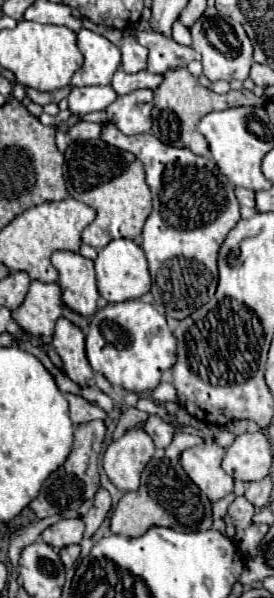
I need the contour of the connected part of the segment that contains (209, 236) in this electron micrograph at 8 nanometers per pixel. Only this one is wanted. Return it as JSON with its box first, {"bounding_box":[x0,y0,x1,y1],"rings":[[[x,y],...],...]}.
{"bounding_box":[102,124,240,320],"rings":[[[104,124],[102,140],[106,140],[108,144],[114,144],[116,148],[132,152],[144,164],[146,184],[150,186],[150,192],[154,198],[152,214],[148,216],[144,230],[142,230],[142,248],[146,252],[146,258],[150,264],[150,274],[152,274],[152,296],[154,296],[156,306],[162,308],[166,316],[184,320],[194,310],[202,308],[216,292],[218,250],[220,250],[224,238],[228,236],[228,232],[240,220],[240,206],[234,196],[234,184],[230,184],[230,180],[226,180],[224,176],[218,176],[218,168],[214,174],[214,162],[210,162],[208,158],[196,156],[188,148],[166,146],[152,134],[126,136],[118,128],[114,128],[114,124]]]}

